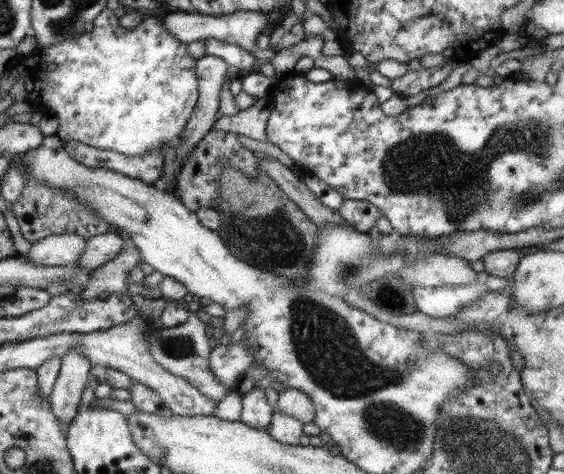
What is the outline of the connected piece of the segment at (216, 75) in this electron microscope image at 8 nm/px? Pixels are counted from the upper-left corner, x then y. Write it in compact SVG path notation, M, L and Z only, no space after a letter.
M205 55L195 61L195 75L199 79L199 101L195 105L195 111L191 113L191 119L187 121L187 127L183 127L183 141L175 159L175 163L179 165L211 131L213 123L219 117L219 93L223 89L225 77L229 77L227 63L219 57Z

